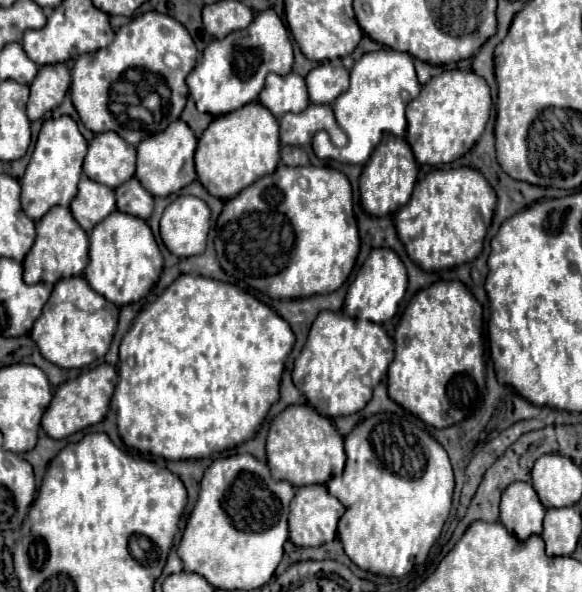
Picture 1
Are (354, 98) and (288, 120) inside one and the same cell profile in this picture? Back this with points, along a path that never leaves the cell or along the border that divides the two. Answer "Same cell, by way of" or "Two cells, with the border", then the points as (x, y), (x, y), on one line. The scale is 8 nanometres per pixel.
Two cells, with the border (332, 105), (332, 108), (334, 109), (335, 119), (337, 120), (337, 125), (340, 127), (341, 133)

